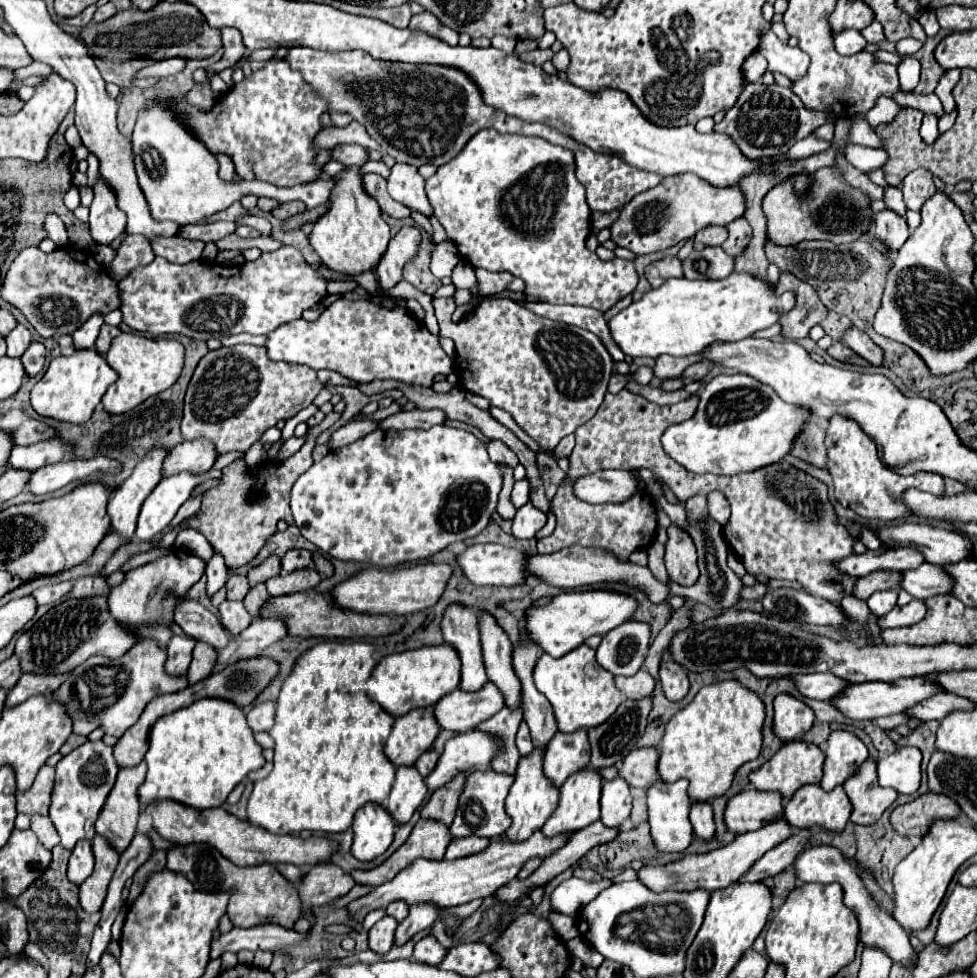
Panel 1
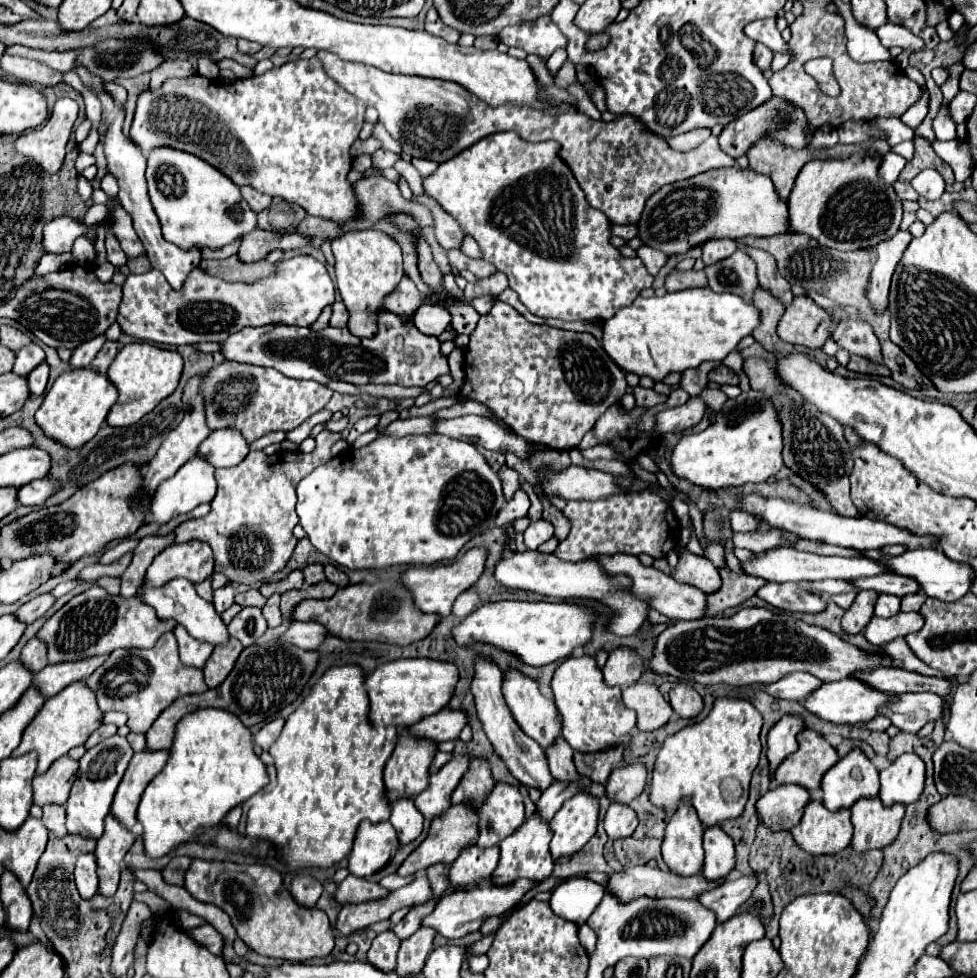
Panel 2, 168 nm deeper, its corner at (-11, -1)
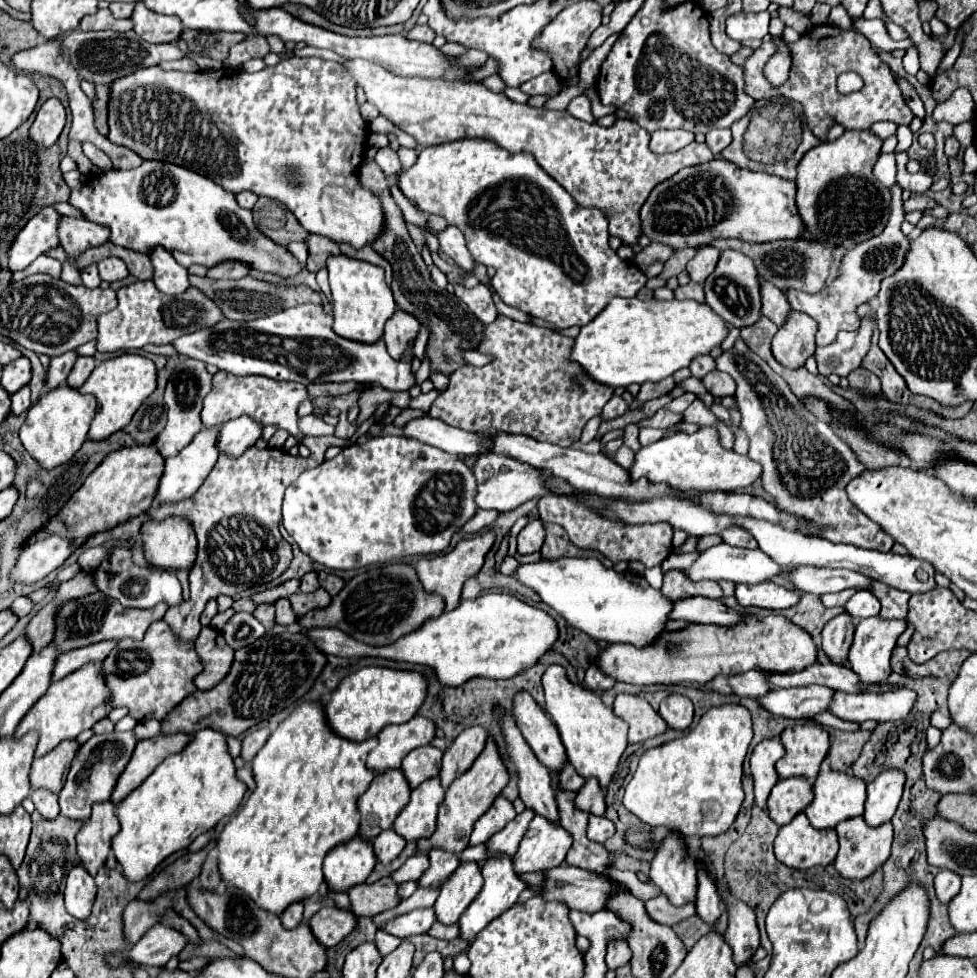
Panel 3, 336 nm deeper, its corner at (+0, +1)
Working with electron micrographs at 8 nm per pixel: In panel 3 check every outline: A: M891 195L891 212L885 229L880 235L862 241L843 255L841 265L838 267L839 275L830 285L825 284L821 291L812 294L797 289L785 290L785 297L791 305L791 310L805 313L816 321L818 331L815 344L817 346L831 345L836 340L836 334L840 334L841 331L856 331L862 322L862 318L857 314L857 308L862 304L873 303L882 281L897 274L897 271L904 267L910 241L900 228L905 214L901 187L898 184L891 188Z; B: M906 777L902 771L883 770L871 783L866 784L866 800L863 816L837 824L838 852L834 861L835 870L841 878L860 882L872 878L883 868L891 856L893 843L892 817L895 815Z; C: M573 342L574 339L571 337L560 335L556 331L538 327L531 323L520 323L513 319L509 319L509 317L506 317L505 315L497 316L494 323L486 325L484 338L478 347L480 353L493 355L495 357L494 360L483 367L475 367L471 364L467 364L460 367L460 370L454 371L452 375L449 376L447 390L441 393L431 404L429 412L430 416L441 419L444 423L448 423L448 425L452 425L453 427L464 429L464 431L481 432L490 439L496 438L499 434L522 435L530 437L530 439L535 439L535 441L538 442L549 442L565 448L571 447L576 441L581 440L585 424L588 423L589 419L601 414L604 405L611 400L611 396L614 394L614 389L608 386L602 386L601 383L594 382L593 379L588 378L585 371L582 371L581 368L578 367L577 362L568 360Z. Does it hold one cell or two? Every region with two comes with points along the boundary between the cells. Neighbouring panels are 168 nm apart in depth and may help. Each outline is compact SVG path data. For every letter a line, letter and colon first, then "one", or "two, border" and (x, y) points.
A: one
B: two, border (862, 816), (870, 826), (878, 826), (888, 821), (891, 822)
C: one

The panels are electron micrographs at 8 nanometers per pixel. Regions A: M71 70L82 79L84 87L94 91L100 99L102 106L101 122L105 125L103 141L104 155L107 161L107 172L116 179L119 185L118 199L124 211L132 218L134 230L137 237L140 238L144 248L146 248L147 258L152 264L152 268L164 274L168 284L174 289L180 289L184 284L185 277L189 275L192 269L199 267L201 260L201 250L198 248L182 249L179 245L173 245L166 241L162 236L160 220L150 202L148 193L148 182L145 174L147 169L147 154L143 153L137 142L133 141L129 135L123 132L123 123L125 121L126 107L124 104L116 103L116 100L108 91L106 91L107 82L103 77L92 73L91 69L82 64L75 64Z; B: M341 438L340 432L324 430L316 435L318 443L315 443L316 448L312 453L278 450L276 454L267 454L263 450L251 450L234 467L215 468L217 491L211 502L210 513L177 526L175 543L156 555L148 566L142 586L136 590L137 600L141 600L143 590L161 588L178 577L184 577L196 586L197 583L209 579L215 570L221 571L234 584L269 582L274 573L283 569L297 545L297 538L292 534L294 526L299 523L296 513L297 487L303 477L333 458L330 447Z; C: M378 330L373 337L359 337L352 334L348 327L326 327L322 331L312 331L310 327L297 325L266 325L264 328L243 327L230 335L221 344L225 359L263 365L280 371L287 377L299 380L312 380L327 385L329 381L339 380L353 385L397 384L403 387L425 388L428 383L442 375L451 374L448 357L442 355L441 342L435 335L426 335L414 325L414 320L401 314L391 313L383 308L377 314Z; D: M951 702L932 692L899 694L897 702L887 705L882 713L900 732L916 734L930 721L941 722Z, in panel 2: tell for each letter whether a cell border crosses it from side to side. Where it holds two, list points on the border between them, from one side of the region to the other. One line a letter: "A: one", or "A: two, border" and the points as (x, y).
A: one
B: two, border (174, 544), (193, 539), (202, 540), (212, 551), (215, 569)
C: one
D: one

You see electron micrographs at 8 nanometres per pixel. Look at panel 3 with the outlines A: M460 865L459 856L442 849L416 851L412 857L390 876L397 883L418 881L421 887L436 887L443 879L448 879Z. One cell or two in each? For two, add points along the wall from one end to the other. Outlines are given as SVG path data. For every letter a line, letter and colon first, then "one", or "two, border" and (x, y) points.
A: two, border (428, 852), (429, 865), (418, 880)

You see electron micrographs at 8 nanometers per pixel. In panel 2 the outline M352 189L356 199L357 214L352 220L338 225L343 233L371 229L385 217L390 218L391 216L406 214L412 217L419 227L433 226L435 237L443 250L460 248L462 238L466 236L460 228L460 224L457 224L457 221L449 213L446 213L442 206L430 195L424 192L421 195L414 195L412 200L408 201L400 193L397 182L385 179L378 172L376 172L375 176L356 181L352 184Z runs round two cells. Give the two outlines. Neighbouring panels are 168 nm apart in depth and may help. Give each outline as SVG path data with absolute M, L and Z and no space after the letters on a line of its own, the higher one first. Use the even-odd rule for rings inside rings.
M376 172L375 176L356 181L352 184L352 189L356 199L357 214L352 220L338 225L343 233L371 229L381 219L399 216L399 214L406 214L412 217L419 227L433 226L432 214L429 213L428 208L424 208L424 205L416 204L415 201L405 199L400 193L397 182L385 179L378 172Z
M424 192L421 195L414 195L411 201L429 209L433 218L433 232L435 232L438 244L441 245L443 250L460 248L462 238L466 234L460 228L460 224L457 224L457 221L449 213L446 213L435 199Z

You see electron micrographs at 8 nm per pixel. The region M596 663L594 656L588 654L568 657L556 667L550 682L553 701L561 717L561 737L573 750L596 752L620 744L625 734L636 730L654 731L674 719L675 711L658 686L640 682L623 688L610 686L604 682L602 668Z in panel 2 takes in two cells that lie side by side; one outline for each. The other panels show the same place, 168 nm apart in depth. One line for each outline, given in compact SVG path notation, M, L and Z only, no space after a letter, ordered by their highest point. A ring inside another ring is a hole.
M588 654L568 657L556 667L550 682L553 701L561 717L561 737L573 750L581 752L596 752L618 745L625 734L636 731L636 711L622 702L621 687L604 682L602 668L596 663L594 656Z
M634 683L621 688L622 702L637 713L636 730L654 731L674 719L670 702L653 683Z

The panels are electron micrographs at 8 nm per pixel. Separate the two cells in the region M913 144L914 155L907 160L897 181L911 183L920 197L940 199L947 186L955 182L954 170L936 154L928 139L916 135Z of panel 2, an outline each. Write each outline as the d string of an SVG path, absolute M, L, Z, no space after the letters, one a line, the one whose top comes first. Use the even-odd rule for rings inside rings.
M921 136L913 137L914 155L907 160L906 166L900 172L897 181L911 183L914 177L924 169L936 169L940 172L947 186L952 186L955 182L954 170L948 163L943 161L932 148L931 142Z
M924 169L914 177L911 186L916 189L920 197L925 197L931 201L940 199L947 187L940 172L936 169Z

